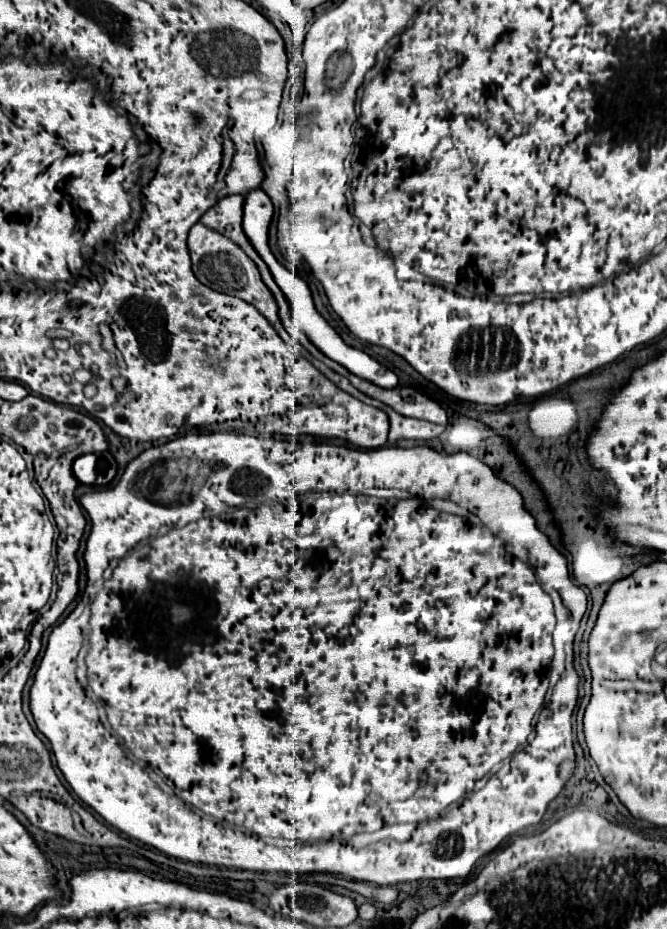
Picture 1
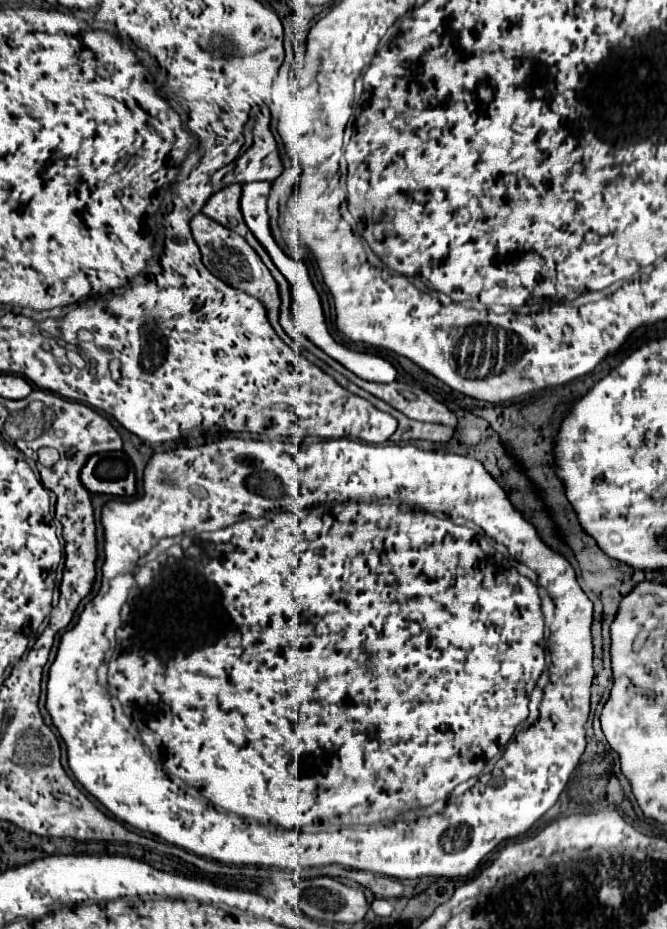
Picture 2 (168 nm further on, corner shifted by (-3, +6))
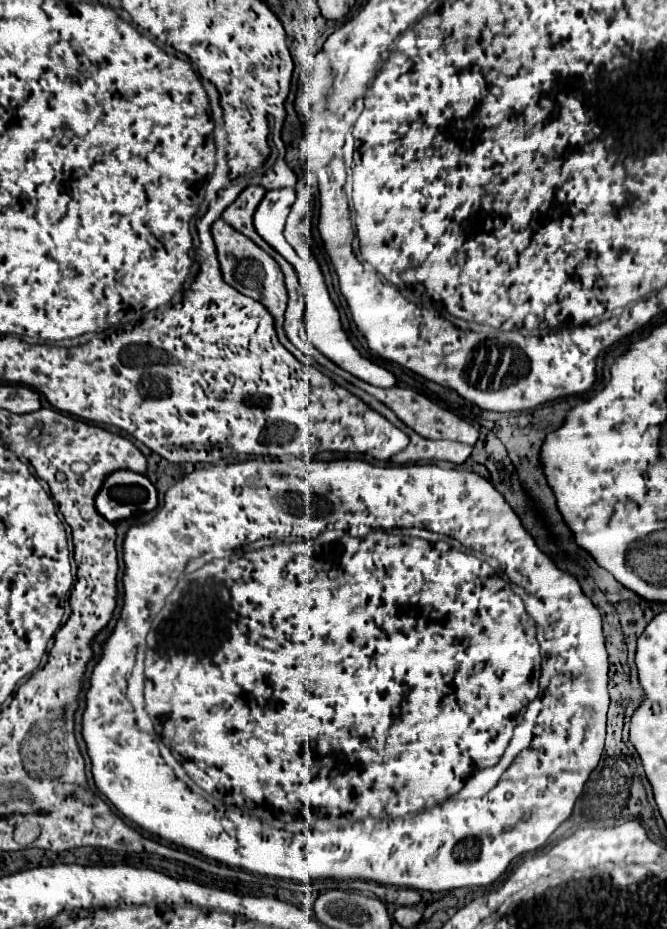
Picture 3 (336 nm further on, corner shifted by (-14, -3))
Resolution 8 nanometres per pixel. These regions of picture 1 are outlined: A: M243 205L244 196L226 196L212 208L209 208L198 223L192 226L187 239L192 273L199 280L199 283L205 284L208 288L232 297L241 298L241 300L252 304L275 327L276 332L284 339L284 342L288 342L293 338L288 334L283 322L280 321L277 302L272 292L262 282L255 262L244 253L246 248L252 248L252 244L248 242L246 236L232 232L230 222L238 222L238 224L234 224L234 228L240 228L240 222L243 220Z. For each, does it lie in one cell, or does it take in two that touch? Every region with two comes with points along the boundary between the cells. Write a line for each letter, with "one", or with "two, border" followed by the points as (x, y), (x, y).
A: two, border (199, 220), (206, 226), (219, 231), (231, 239), (243, 252)

